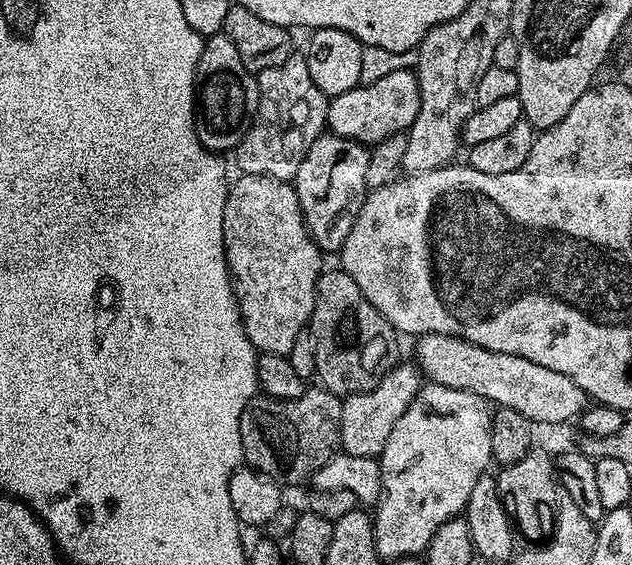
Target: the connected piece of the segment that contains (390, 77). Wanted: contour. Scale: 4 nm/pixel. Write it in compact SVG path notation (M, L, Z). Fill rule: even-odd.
M414 70L398 71L381 77L381 81L373 81L373 85L358 85L349 92L334 96L327 105L327 127L330 134L356 139L364 145L374 145L394 135L402 135L410 129L417 117L417 109L421 109L419 76Z

